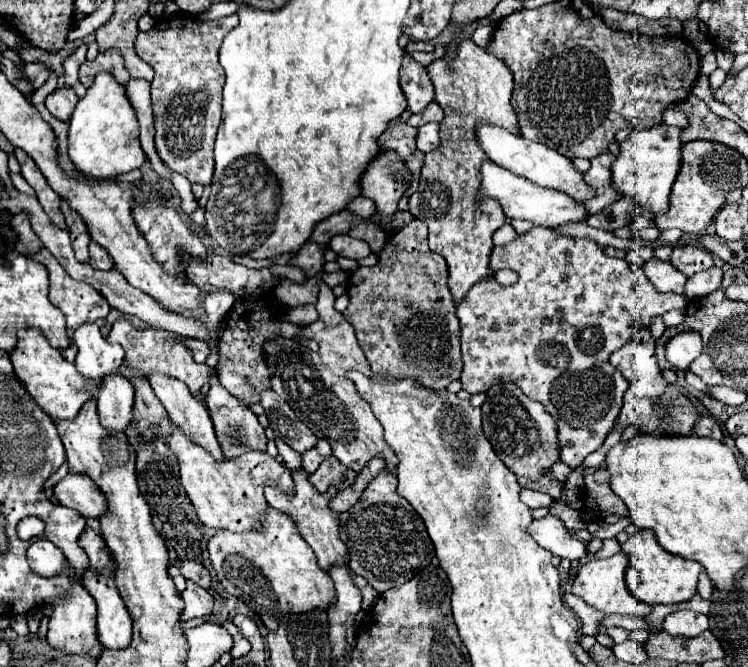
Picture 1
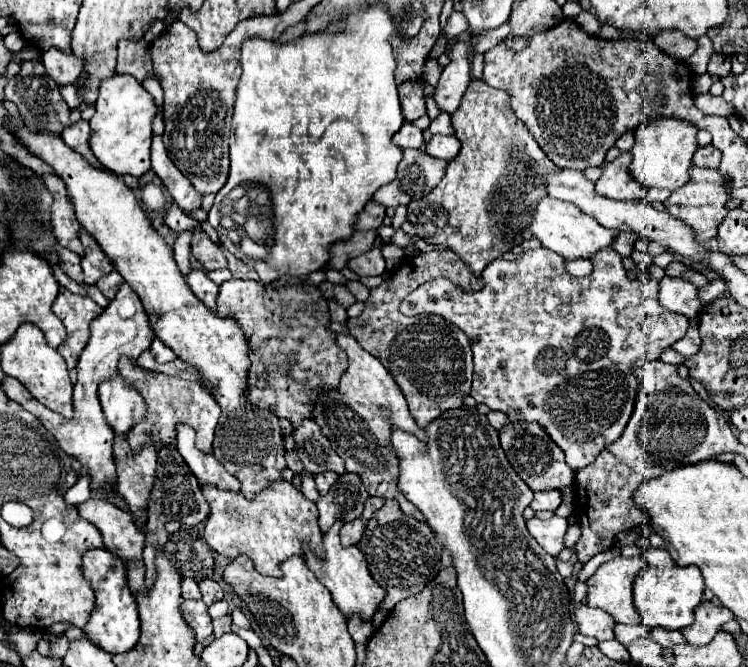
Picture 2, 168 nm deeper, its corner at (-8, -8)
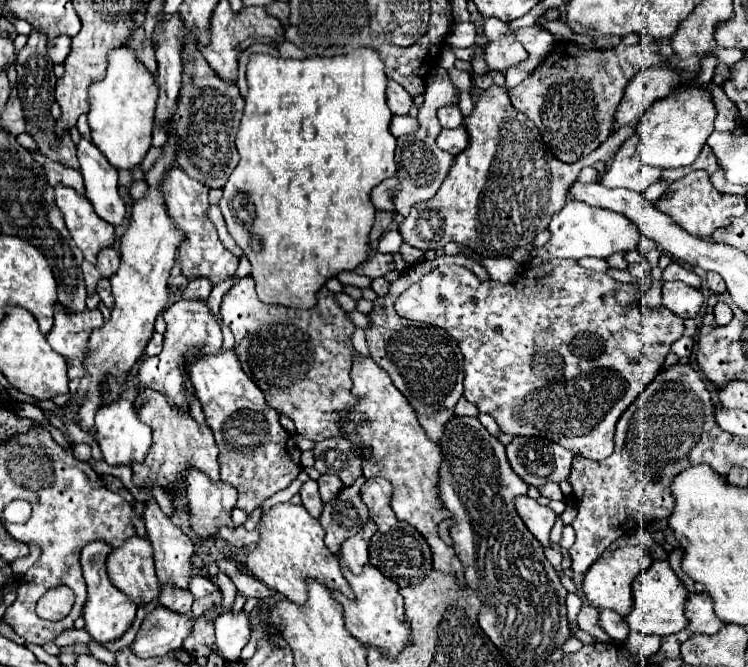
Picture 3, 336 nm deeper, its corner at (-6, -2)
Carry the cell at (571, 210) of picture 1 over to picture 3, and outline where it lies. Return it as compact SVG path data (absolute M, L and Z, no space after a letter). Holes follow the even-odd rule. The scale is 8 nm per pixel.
M567 200L567 204L559 212L555 212L555 216L549 222L549 232L551 232L549 244L533 250L531 258L539 258L539 260L547 260L547 258L579 260L585 256L609 258L617 250L627 252L627 250L637 248L637 242L641 238L637 228L625 216L589 206L579 200Z

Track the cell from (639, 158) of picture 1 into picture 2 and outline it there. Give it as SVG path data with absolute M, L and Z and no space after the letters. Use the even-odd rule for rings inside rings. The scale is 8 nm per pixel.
M655 118L655 120L645 120L637 130L635 130L635 146L633 146L633 164L631 164L631 174L645 186L645 188L667 188L667 190L677 190L685 182L689 182L689 168L695 150L699 148L697 144L697 132L699 128L681 118Z

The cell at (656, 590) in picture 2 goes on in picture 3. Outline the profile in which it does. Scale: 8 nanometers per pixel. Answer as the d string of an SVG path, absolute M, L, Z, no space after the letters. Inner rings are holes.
M653 560L653 564L635 578L633 582L633 612L625 618L631 630L637 630L641 634L657 634L657 636L669 636L675 632L681 632L687 626L685 616L685 602L689 596L687 586L679 576L673 572L667 560Z

